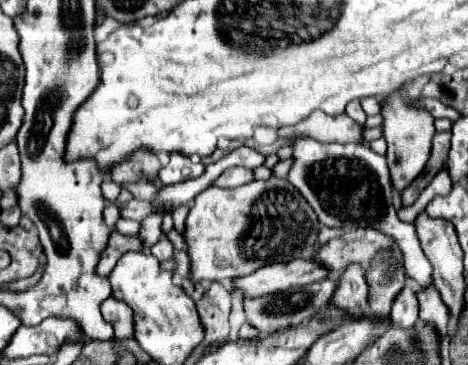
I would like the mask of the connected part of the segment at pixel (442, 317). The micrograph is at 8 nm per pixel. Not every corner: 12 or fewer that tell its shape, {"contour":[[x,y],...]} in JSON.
{"contour":[[433,286],[417,292],[419,320],[447,334],[449,310]]}

